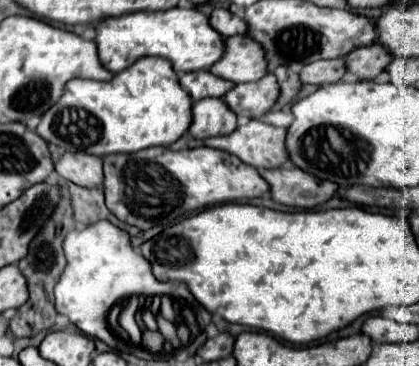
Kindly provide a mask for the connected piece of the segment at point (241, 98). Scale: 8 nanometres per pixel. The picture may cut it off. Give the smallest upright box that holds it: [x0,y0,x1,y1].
[226,73,280,119]

